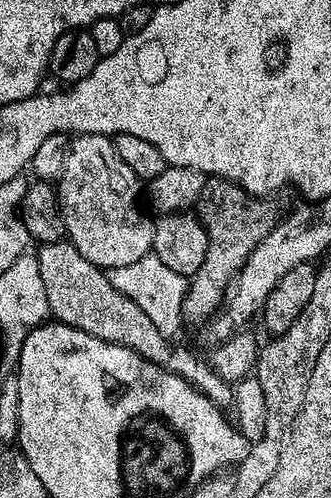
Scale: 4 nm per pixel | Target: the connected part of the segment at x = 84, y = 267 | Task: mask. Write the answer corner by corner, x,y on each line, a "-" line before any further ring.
60,240
52,244
41,244
36,251
40,277
48,294
51,314
59,324
76,327
95,335
105,342
116,342
118,346
126,346
136,351
142,358
154,362
170,373
179,374
188,382
192,382
206,397
212,399
221,409
231,408
234,404
233,386
215,371
204,358
198,357
192,350
182,347
173,351
169,338
157,330
152,319
141,311
132,299
121,295
112,286
109,274
88,262
73,244

